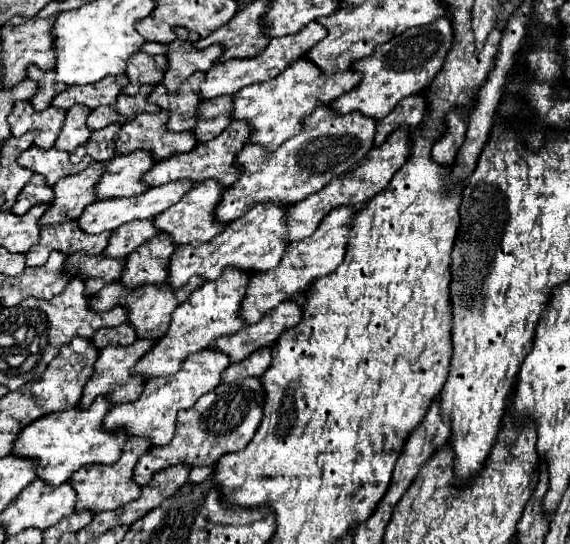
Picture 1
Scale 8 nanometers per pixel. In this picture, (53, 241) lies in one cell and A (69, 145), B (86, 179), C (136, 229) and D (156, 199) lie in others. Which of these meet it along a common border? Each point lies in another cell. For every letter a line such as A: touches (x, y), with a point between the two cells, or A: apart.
A: apart
B: touches (58, 223)
C: touches (107, 243)
D: touches (90, 233)

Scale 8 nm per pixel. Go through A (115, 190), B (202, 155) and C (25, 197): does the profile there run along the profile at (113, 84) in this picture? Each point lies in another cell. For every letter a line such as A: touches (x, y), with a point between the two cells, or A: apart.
A: apart
B: apart
C: apart

